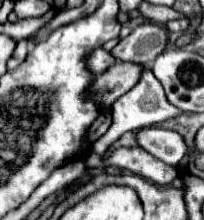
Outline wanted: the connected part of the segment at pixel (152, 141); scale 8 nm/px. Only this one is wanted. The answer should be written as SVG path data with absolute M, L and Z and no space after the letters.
M142 128L136 132L136 142L170 166L178 166L180 158L184 158L188 150L184 138L178 132L164 128Z

